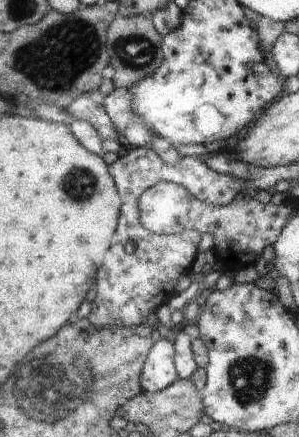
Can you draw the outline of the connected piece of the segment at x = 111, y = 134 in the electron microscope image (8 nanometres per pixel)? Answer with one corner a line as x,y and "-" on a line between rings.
82,94
80,97
77,97
72,104
66,107
67,114
72,116
73,119
86,120
94,127
100,128
100,135
102,141
104,141
104,151
121,153
124,150
123,143
118,143
118,140
122,140
121,136
115,130
104,106
96,103
90,97
90,94

